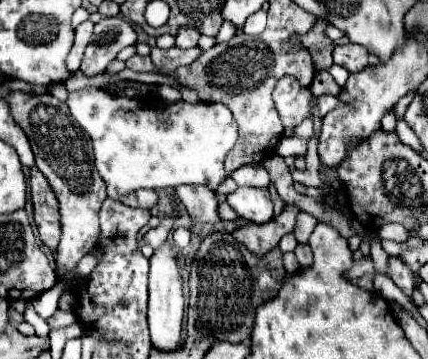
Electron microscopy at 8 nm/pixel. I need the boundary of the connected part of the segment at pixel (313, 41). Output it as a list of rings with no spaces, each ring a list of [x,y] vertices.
[[[321,18],[315,20],[313,28],[305,34],[293,34],[293,42],[297,42],[297,46],[305,46],[305,50],[309,50],[311,58],[313,58],[313,66],[317,72],[321,70],[329,70],[333,66],[333,58],[331,52],[335,48],[333,40],[327,38],[325,30],[329,24],[321,22]]]

